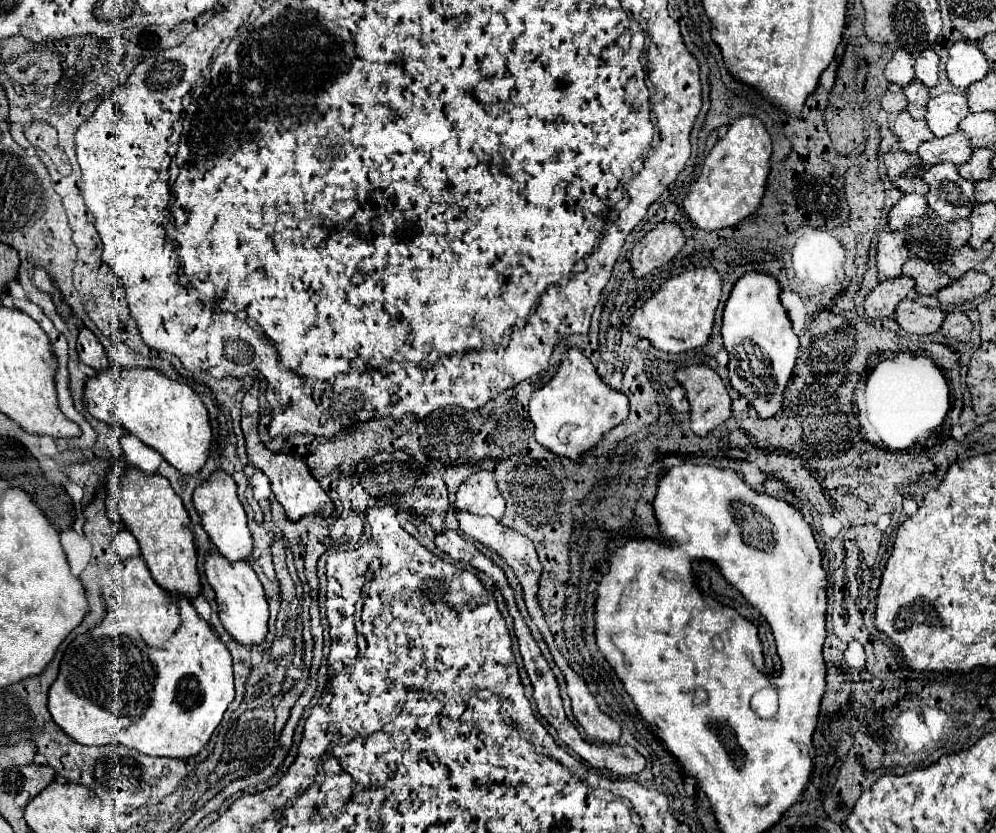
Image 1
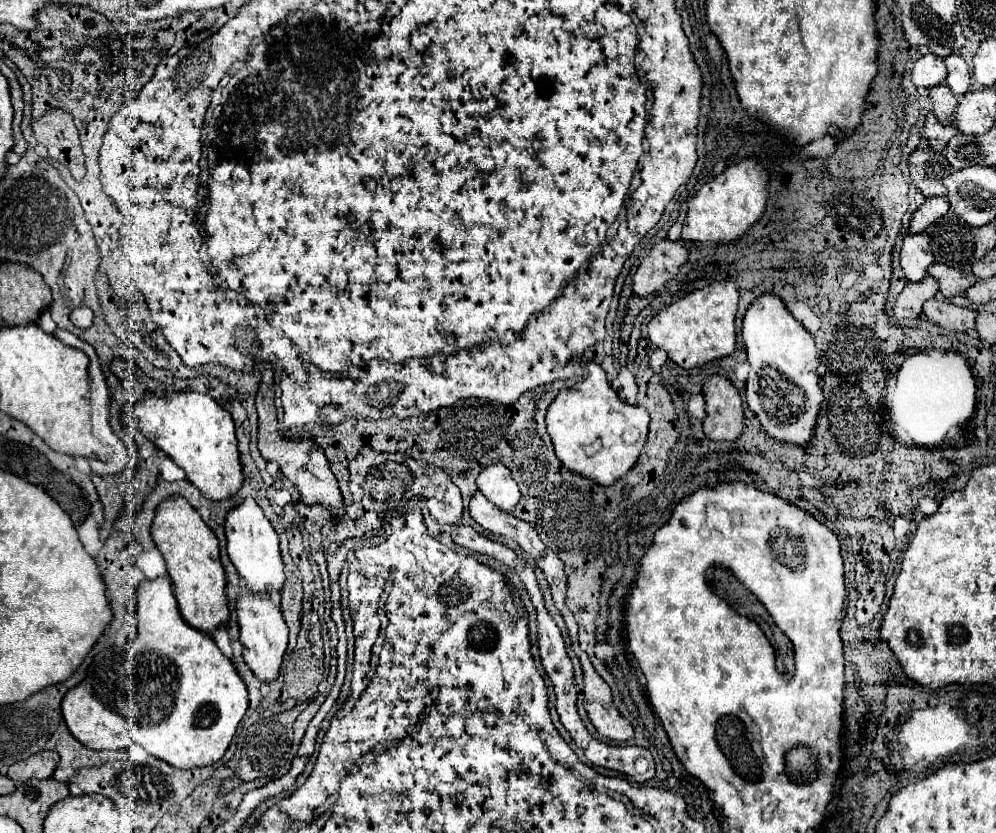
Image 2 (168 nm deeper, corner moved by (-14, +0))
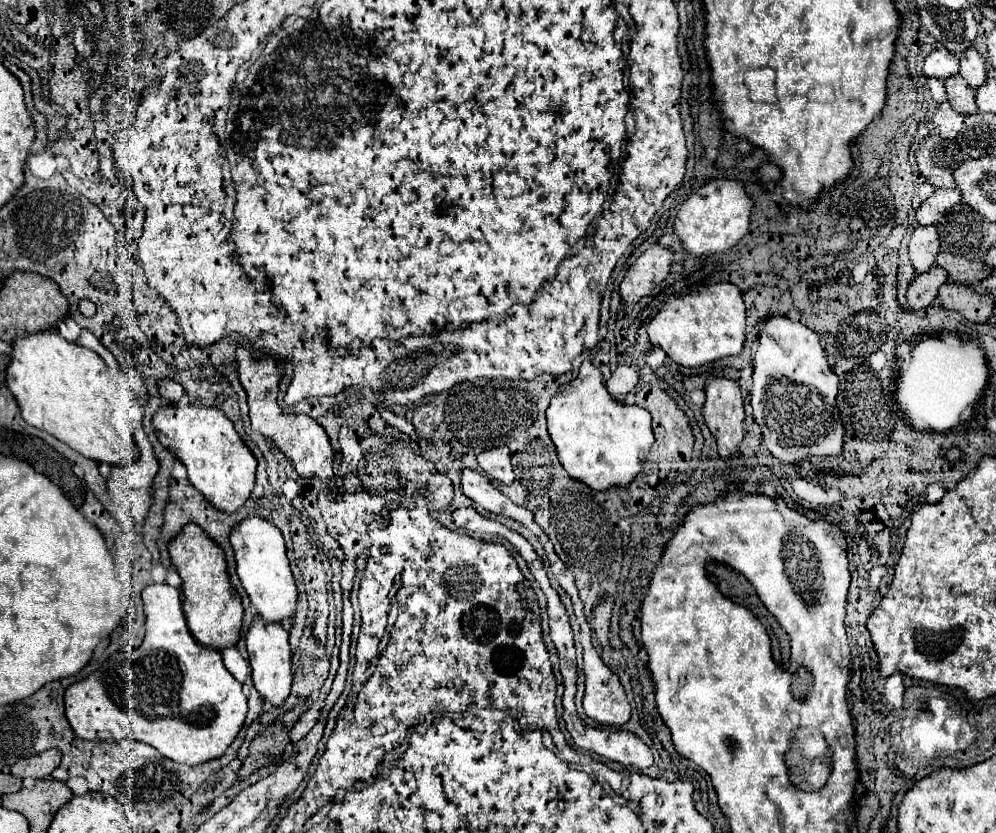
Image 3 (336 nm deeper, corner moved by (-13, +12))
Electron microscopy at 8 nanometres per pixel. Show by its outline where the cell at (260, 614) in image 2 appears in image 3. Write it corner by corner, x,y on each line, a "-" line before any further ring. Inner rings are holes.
259,616
255,618
253,626
247,632
247,652
249,652
249,664
251,664
251,678
255,684
255,690
259,692
261,700
269,702
271,706
281,706
289,694
291,694
291,682
293,682
293,670
291,670
291,648
287,642
287,632
279,624
267,624

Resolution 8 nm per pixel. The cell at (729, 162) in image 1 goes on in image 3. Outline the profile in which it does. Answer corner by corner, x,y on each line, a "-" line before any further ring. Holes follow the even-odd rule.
709,180
701,186
699,192
689,196
675,218
675,234
681,240
681,246
691,256
703,254
717,254
733,248
749,228
749,214
751,214
751,200
743,190
743,184
737,180

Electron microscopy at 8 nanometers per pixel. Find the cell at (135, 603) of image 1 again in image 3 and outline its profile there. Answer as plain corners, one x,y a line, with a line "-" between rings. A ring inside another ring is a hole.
151,584
151,586
147,586
143,590
141,596
143,596
145,616
147,616
147,624
145,624
147,626
147,632
145,632
143,644
137,650
131,650
127,654
113,654
111,660
107,660
95,674
87,676
81,682
71,684
67,688
67,692
65,692
65,714
67,714
67,720
69,720
71,728
75,730
75,734
79,738
83,738
83,740
93,740
93,742
103,742
103,740
115,740
115,742
121,742
121,740
137,740
137,742
143,742
143,744
153,746
159,754
163,754
165,758
169,758
173,762
179,762
179,764
203,764
203,762
209,762
213,758
219,758
231,746
231,742
235,740
235,736
243,728
243,722
245,722
245,716
247,716
247,698
241,692
241,684
225,668
223,658
221,658
221,654
217,650
203,648
203,646
199,646
195,642
195,638
187,630
183,606
181,606
181,592
177,588
173,588
169,584

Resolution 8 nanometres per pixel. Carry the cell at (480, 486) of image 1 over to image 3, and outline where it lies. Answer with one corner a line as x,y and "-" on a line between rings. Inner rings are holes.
507,446
483,450
477,456
479,468
495,482
499,484
511,484
513,482
513,466
511,466
511,452

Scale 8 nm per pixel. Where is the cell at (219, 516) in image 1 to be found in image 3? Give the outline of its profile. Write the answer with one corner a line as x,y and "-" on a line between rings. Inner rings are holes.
253,514
245,518
241,524
235,526
231,532
231,546
235,550
235,560
237,560
237,576
249,594
251,604
257,608
257,614
265,622
283,622
283,620
293,620
297,612
297,584
293,580
293,572
289,568
289,560
285,556
285,542
269,520
263,520
261,516

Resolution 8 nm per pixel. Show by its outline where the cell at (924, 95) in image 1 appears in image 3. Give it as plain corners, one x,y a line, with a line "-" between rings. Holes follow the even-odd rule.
957,74
951,76
949,80
945,80
945,88
947,88
947,100
951,102
951,106
969,116
977,112
977,104
975,104
975,90

